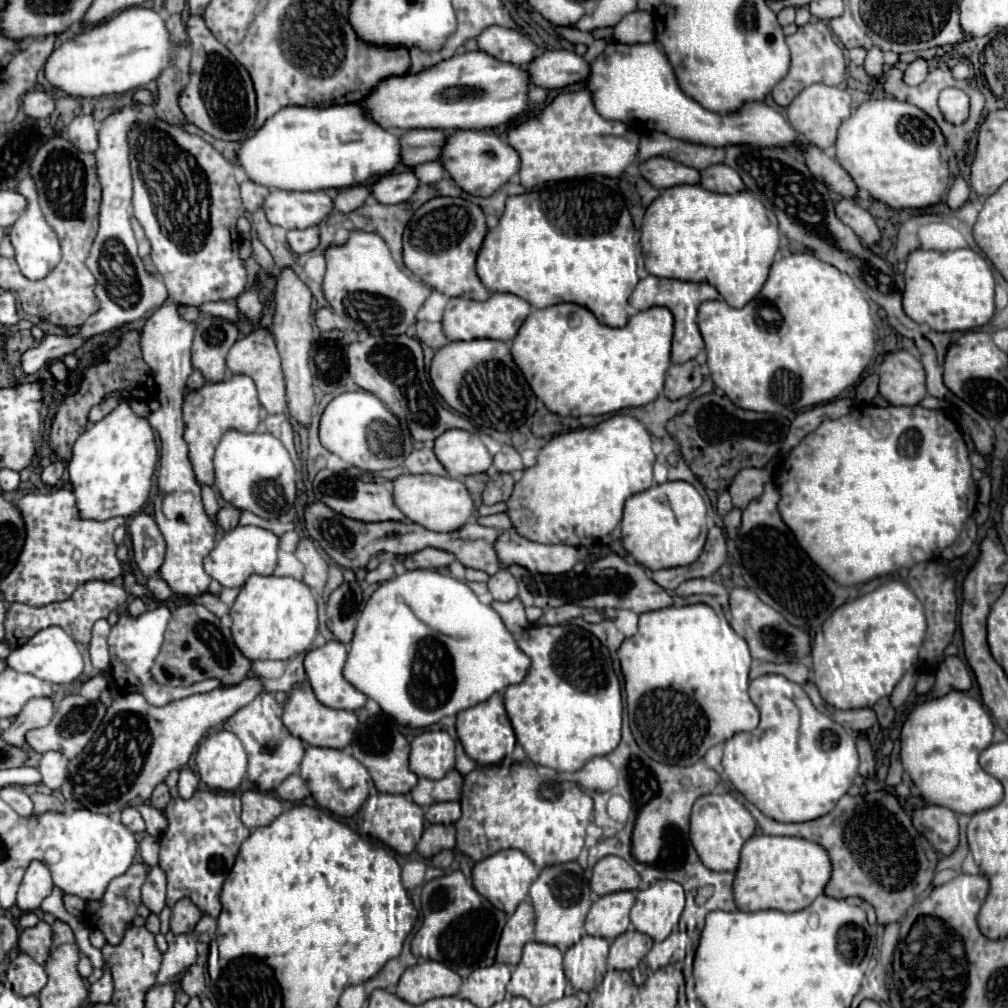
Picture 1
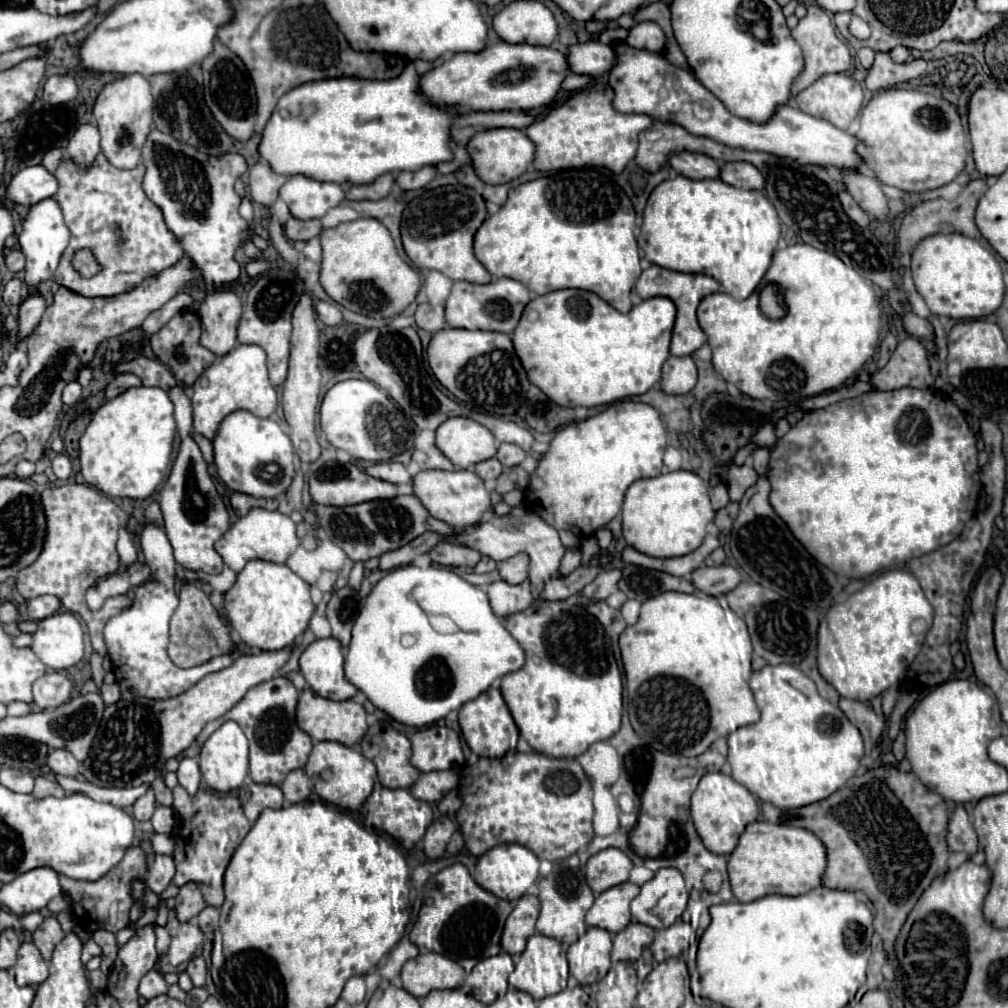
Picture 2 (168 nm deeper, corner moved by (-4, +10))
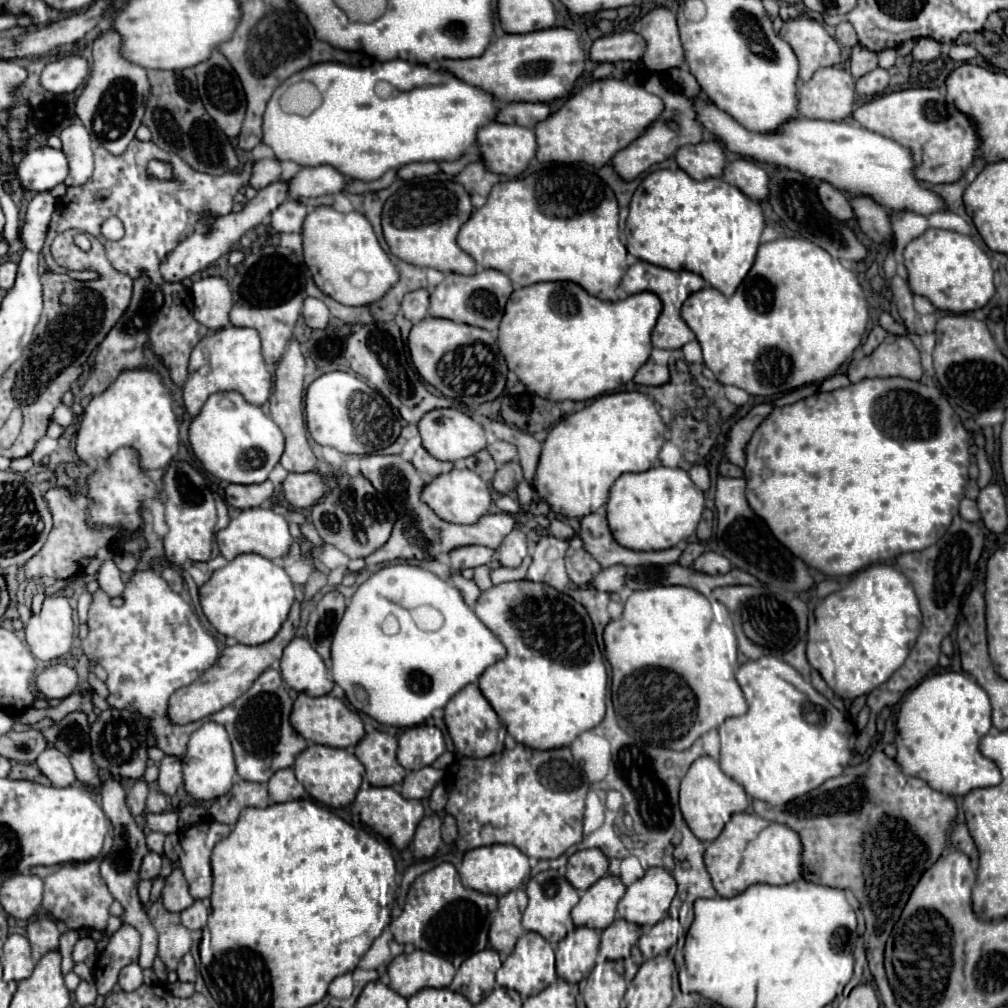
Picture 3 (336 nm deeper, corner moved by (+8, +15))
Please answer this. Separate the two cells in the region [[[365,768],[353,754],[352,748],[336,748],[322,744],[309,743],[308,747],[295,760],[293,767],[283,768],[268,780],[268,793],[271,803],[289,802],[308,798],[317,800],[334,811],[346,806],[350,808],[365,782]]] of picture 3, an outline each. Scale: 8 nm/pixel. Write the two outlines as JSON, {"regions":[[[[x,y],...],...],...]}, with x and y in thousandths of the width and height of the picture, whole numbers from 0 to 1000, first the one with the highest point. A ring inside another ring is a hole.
{"regions":[[[[307,737],[306,741],[293,754],[291,763],[294,772],[301,778],[304,790],[314,794],[331,805],[343,800],[347,802],[362,776],[362,762],[350,748],[349,742],[333,742],[319,738]]],[[[291,761],[281,762],[272,767],[265,780],[269,797],[304,792],[302,780],[294,772]]]]}

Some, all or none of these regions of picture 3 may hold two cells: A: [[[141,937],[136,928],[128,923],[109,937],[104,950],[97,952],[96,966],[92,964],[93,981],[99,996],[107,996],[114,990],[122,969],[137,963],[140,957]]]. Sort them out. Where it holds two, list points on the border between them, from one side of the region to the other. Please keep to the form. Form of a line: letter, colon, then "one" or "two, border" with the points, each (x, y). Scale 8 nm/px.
A: one

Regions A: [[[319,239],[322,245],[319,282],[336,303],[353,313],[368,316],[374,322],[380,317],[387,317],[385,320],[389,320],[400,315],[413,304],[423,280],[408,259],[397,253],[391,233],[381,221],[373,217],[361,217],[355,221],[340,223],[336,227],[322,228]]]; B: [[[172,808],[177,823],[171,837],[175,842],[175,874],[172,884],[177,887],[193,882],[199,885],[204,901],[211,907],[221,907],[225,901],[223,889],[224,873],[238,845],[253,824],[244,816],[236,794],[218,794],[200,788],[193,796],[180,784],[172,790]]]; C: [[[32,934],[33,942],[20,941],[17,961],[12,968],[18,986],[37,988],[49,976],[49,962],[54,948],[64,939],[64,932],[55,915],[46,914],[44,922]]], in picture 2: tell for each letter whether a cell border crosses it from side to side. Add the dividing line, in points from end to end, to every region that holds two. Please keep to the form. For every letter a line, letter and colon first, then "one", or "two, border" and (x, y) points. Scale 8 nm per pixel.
A: one
B: one
C: two, border (33, 941), (41, 957), (47, 963)

